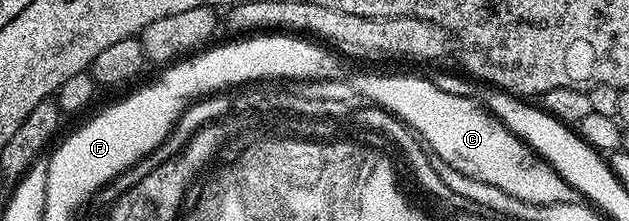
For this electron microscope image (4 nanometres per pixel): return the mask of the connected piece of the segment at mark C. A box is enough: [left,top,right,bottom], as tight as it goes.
[286,76,528,198]

